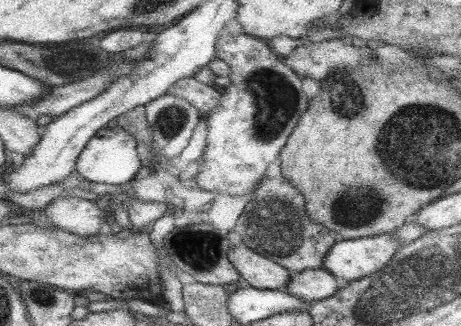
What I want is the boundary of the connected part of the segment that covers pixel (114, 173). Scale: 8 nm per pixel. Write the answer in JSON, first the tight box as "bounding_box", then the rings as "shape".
{"bounding_box":[75,126,141,186],"shape":[[[104,126],[98,129],[82,148],[82,152],[76,158],[75,171],[88,182],[102,182],[103,185],[114,184],[114,186],[127,183],[135,177],[141,168],[135,143],[134,138],[125,130]]]}

